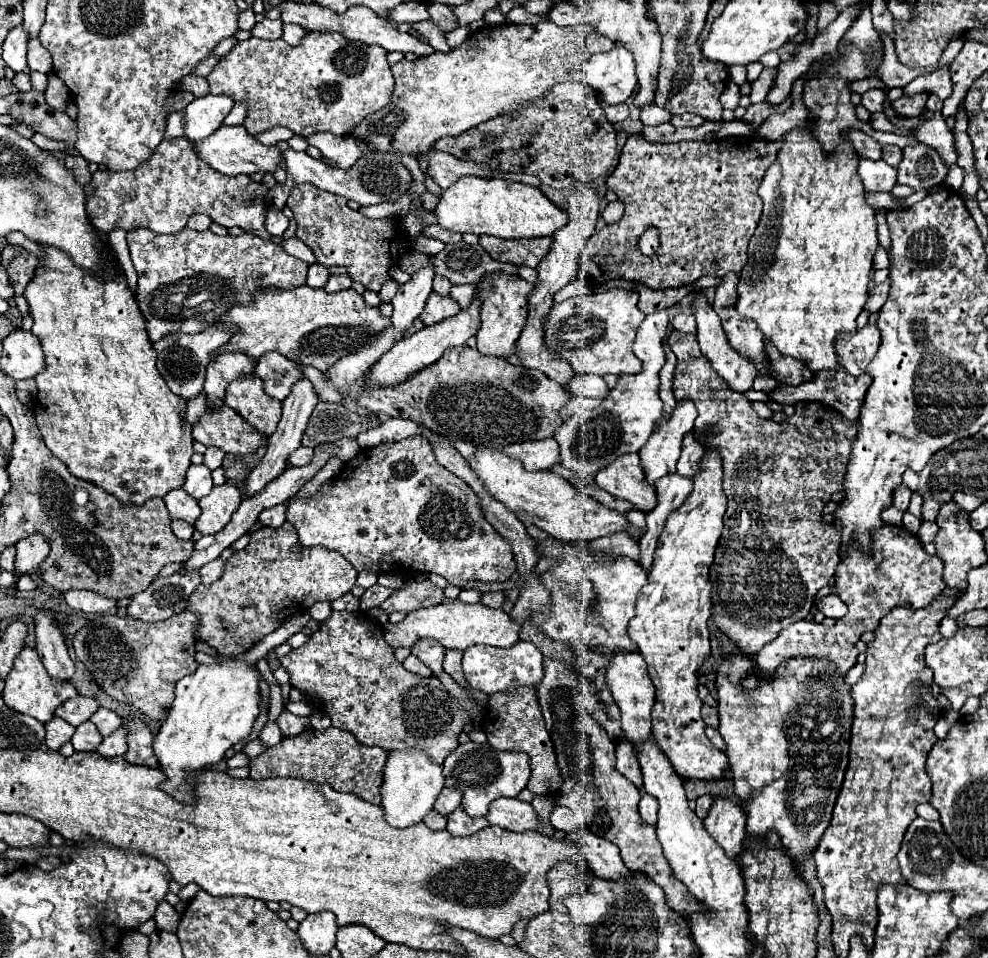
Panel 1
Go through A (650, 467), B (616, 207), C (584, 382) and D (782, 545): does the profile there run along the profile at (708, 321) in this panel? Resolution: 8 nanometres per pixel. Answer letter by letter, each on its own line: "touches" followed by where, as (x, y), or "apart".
A: apart
B: apart
C: apart
D: touches (715, 370)

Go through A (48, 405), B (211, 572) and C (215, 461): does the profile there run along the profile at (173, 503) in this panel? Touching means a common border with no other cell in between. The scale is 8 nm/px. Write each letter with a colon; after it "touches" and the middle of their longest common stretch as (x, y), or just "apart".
A: touches (172, 490)
B: apart
C: apart

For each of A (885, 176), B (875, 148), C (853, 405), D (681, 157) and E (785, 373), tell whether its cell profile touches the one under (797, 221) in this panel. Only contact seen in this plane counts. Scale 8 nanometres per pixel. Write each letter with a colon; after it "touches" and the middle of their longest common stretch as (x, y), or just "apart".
A: touches (860, 177)
B: touches (853, 145)
C: touches (829, 369)
D: touches (762, 206)
E: touches (791, 356)

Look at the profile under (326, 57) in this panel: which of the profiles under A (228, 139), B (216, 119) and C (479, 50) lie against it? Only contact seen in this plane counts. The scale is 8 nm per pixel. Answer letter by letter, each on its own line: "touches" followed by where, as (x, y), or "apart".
A: touches (247, 131)
B: touches (224, 94)
C: touches (382, 106)

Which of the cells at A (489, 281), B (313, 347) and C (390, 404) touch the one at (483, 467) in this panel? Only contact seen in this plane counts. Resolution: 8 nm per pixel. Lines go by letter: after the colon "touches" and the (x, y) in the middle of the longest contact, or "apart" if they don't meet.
A: apart
B: apart
C: touches (489, 446)

